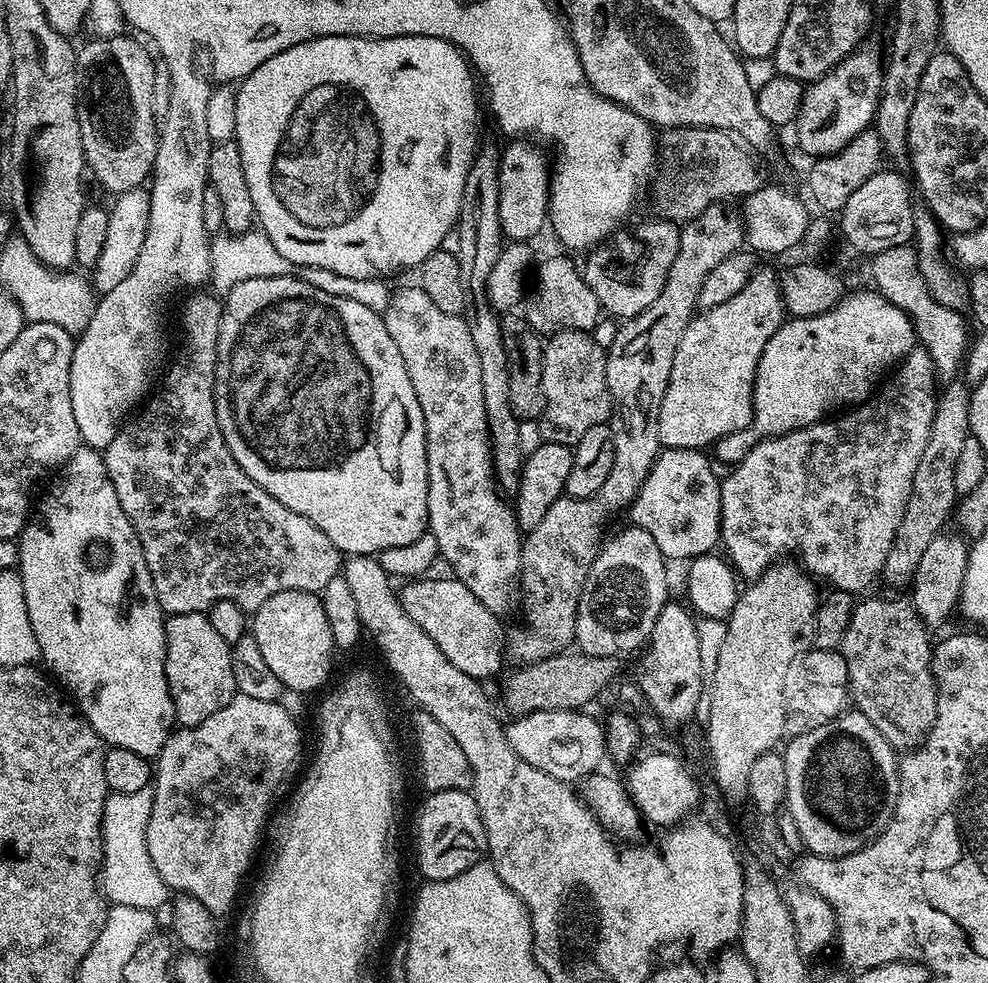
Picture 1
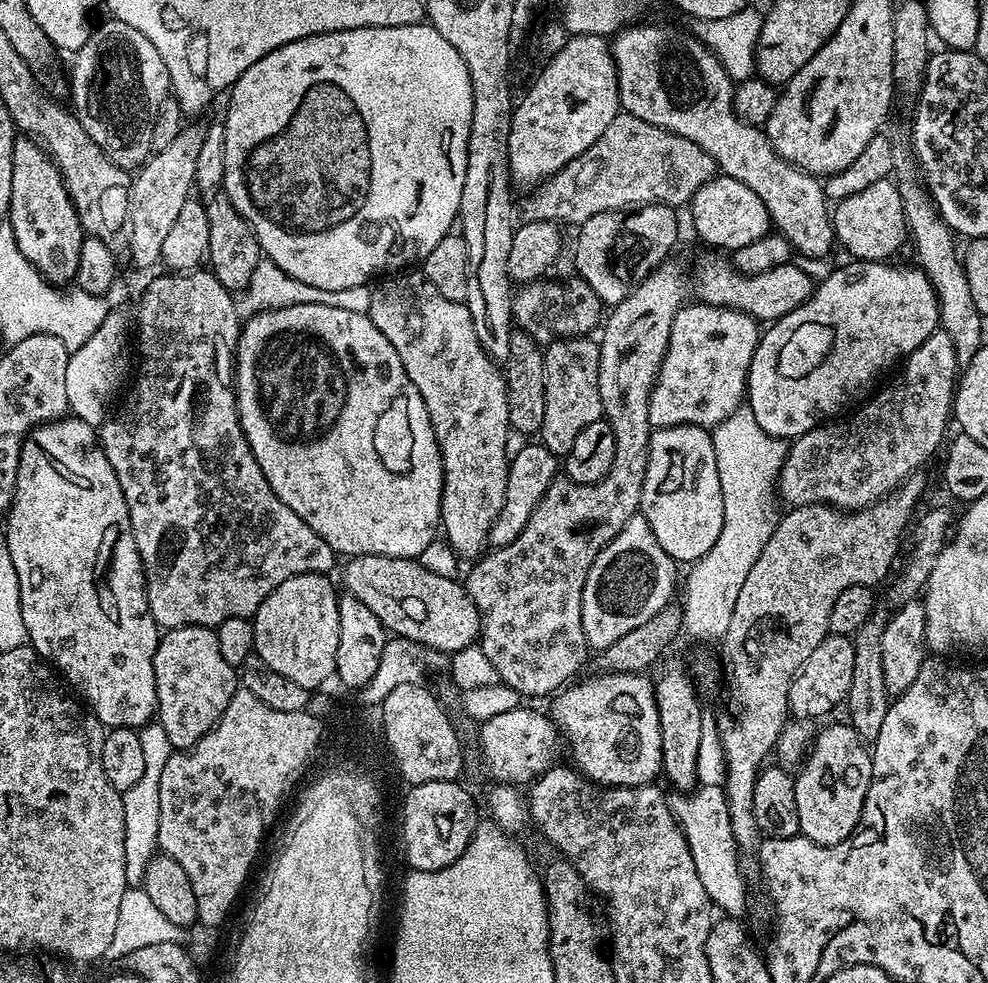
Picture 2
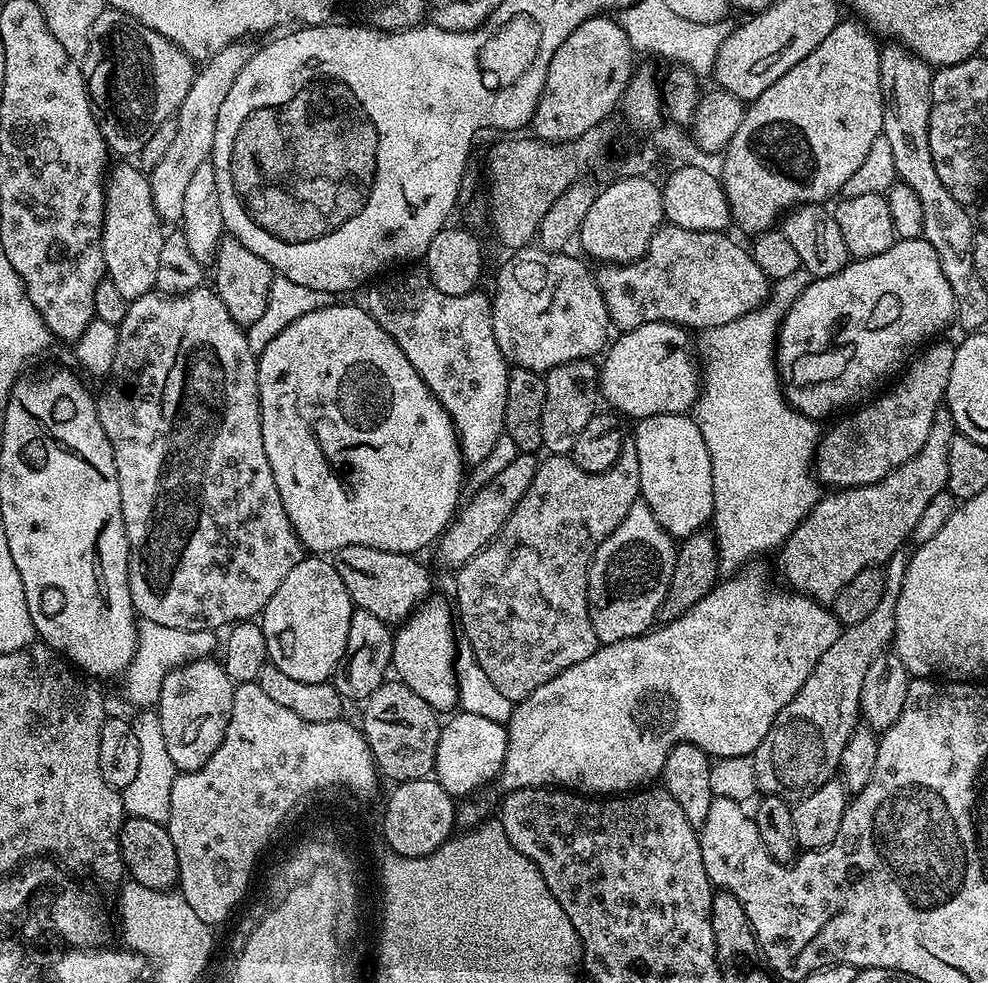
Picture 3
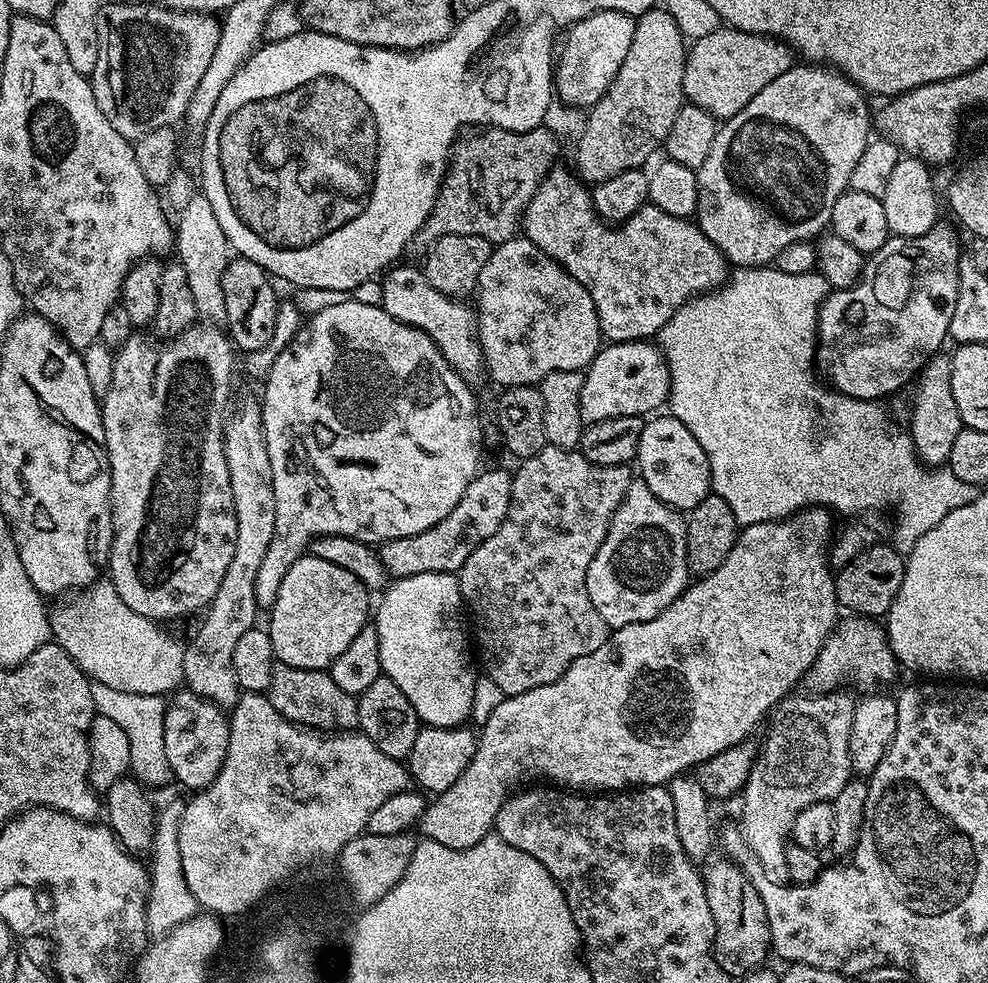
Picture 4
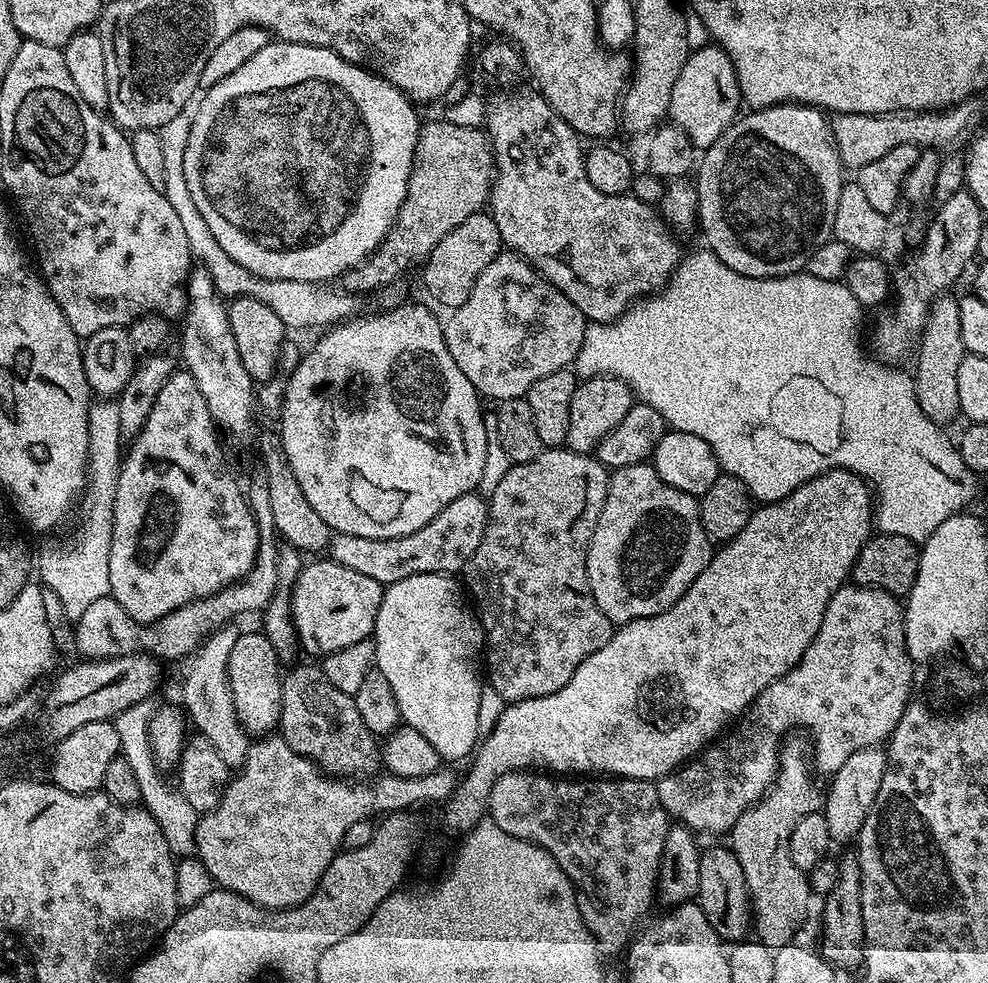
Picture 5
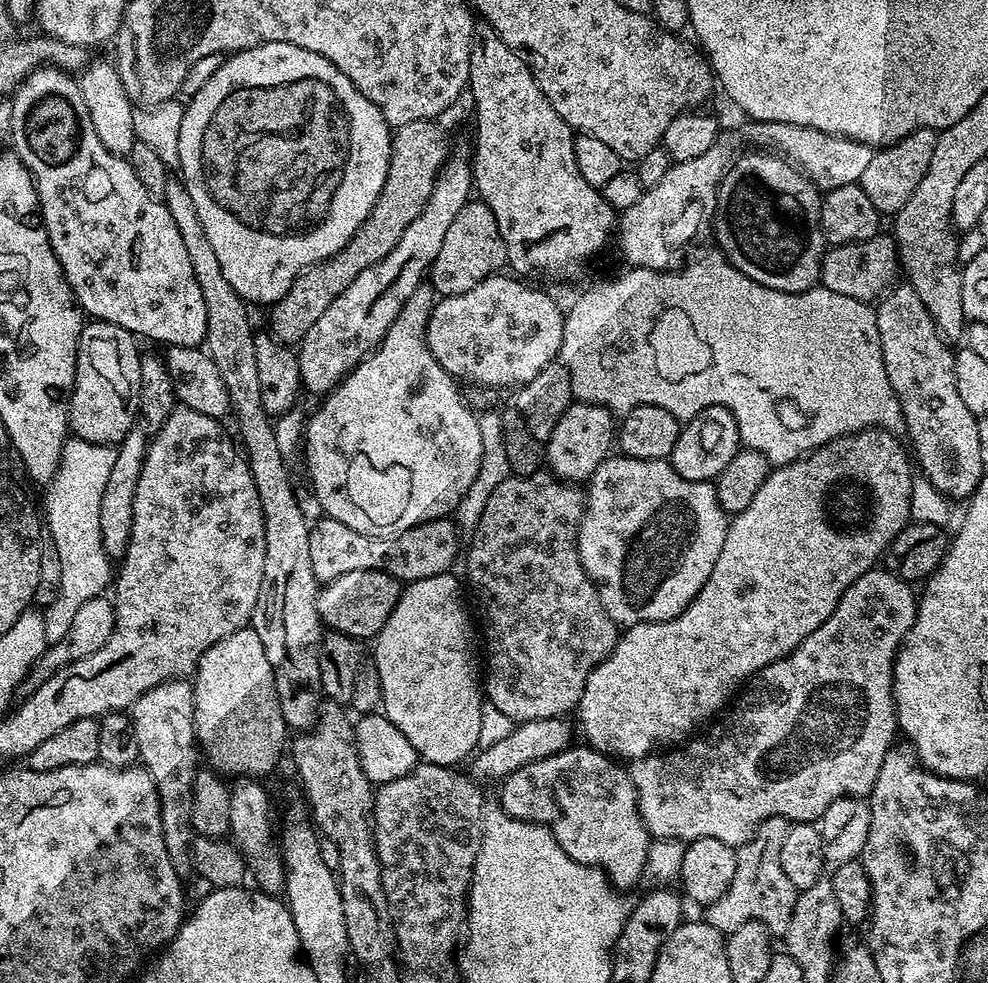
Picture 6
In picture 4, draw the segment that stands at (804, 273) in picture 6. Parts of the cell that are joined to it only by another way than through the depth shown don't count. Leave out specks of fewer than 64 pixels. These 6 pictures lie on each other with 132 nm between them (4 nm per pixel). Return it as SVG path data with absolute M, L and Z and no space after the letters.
M800 62L778 74L770 86L762 86L738 114L717 127L706 162L695 169L698 202L694 220L702 234L718 246L729 265L736 268L771 265L788 246L803 240L815 241L831 225L834 202L849 191L850 174L854 174L854 166L862 158L862 150L866 150L870 139L868 128L870 132L874 124L864 99L865 93L847 76L811 62Z

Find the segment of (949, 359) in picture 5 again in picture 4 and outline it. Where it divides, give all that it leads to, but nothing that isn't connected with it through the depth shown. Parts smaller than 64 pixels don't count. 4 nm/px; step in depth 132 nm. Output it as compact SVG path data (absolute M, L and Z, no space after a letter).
M937 354L920 369L914 381L916 393L912 396L912 428L910 435L916 448L916 457L921 464L929 466L947 465L950 449L963 430L962 414L958 414L958 402L954 402L954 390L950 387L950 370L952 365L949 357Z

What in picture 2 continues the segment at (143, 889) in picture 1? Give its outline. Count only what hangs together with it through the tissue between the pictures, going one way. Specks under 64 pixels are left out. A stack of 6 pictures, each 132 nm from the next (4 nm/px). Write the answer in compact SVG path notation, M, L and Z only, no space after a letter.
M161 732L141 733L141 749L145 760L146 774L133 788L122 793L126 810L126 882L129 886L140 886L144 883L146 866L158 852L159 823L159 779L162 778L163 767L173 754L170 740Z

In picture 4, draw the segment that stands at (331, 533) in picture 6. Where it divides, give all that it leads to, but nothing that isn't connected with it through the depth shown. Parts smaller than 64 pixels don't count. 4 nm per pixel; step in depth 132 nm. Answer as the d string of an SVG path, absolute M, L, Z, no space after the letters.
M504 468L481 470L466 486L466 494L458 498L458 506L442 518L430 530L422 530L422 534L410 534L406 538L394 538L379 545L380 564L389 577L401 580L414 574L442 574L443 572L459 573L460 567L502 526L510 510L510 486L512 472Z

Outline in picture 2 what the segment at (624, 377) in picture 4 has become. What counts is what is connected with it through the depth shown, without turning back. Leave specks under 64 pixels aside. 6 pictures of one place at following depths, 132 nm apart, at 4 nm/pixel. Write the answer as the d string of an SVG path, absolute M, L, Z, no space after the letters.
M685 303L674 316L668 349L650 394L653 429L693 424L711 430L730 418L745 403L750 362L761 335L761 325L745 312Z

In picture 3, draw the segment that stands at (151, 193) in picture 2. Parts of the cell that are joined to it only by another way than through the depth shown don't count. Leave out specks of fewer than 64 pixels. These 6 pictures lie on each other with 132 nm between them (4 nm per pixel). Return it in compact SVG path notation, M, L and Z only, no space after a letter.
M237 42L218 50L208 61L199 65L194 82L182 98L182 106L177 110L175 119L177 130L162 160L154 166L148 176L150 190L154 198L154 210L160 215L161 221L179 222L182 218L182 205L186 189L198 166L206 162L212 155L214 146L214 130L218 126L218 114L222 110L222 101L230 94L230 86L234 86L234 78L242 74L242 66L250 62L253 45L248 42Z

